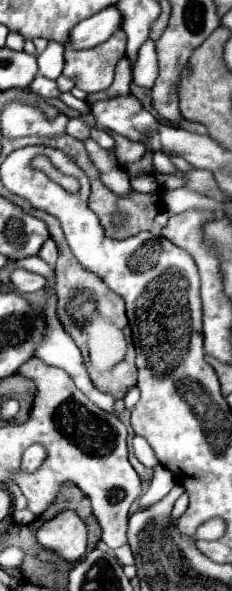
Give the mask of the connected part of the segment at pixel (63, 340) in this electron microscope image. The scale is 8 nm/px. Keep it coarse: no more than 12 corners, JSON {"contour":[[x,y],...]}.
{"contour":[[44,307],[48,323],[36,357],[66,369],[76,387],[100,409],[114,411],[116,399],[100,393],[84,367],[74,339]]}

